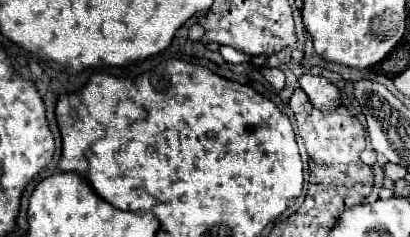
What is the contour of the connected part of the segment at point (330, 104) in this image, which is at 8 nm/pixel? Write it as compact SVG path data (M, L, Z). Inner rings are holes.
M299 75L299 87L307 93L309 101L323 111L331 111L339 105L339 89L327 81L325 77L317 75Z

